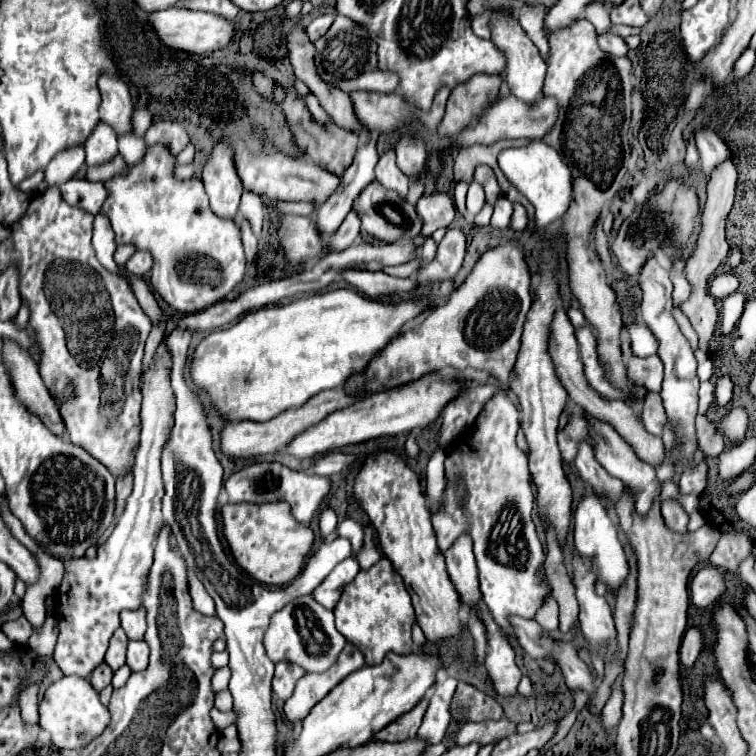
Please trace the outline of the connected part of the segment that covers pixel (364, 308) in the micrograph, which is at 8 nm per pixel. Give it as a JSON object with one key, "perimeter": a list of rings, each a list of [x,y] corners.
{"perimeter":[[[335,289],[321,295],[297,299],[283,307],[265,307],[249,311],[227,329],[215,329],[193,351],[189,375],[197,387],[209,397],[211,405],[225,421],[269,421],[281,409],[303,405],[313,393],[341,387],[355,371],[365,369],[377,351],[393,339],[403,323],[417,317],[427,307],[427,301],[381,303],[361,297],[355,289]]]}

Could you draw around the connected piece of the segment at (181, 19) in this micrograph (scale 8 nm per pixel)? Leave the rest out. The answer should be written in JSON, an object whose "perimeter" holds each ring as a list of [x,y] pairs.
{"perimeter":[[[169,7],[169,9],[163,9],[163,11],[151,13],[149,15],[149,25],[153,27],[159,41],[167,49],[177,51],[177,53],[181,53],[185,57],[217,51],[217,49],[225,47],[233,37],[233,23],[221,21],[221,17],[217,17],[213,13],[191,11],[191,9],[185,9],[185,7]]]}

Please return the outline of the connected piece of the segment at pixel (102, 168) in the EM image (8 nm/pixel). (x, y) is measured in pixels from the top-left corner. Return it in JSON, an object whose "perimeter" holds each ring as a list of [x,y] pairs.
{"perimeter":[[[117,155],[115,159],[111,159],[111,161],[103,163],[103,165],[89,167],[89,169],[87,169],[87,179],[89,179],[89,181],[109,181],[109,179],[113,179],[115,175],[125,173],[127,167],[129,167],[129,165],[125,163],[125,159],[123,159],[121,155]]]}

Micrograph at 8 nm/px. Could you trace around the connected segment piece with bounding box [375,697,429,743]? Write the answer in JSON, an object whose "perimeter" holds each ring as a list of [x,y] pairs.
{"perimeter":[[[423,697],[409,713],[403,713],[401,717],[397,717],[397,721],[393,721],[385,729],[381,729],[381,733],[377,733],[375,739],[395,741],[395,743],[413,739],[417,735],[417,729],[421,727],[421,721],[423,721],[423,715],[427,711],[427,705],[429,705],[429,701]]]}

